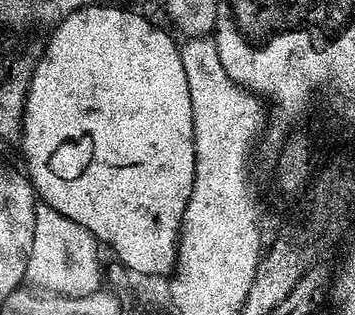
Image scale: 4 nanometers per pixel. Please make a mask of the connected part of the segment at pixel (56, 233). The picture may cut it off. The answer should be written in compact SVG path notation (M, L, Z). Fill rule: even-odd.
M39 201L34 211L36 228L32 236L30 265L26 268L25 281L39 291L65 297L84 297L103 289L102 258L98 255L100 243L94 234L47 202Z

